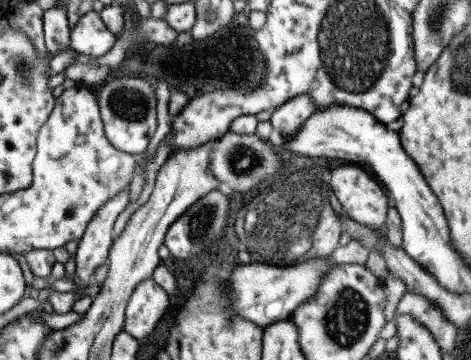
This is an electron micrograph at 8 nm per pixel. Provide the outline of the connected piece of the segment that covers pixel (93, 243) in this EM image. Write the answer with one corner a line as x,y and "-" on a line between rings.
128,186
117,192
96,211
85,226
84,234
76,241
74,250
75,286
88,286
90,276
102,263
107,264
107,254
111,245
112,223
129,202

